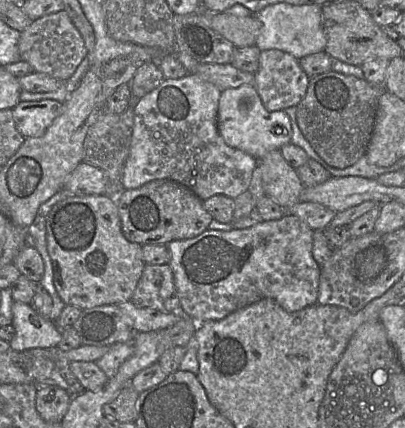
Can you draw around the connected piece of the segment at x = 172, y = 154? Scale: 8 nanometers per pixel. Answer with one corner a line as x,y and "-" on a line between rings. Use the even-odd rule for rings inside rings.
187,72
185,76
179,79
163,79
162,82
155,89
138,99
134,106
134,124
130,144
130,153
125,162
122,175
123,188
135,189
153,180
166,179
177,182
187,187
202,201
214,195
225,195
232,199
235,199
240,194
248,190
253,171
257,167
259,159
256,159
255,157
249,155
248,153
245,153
244,151
228,146
219,134
217,129
217,112
220,94
221,91
215,85
203,80
193,72

